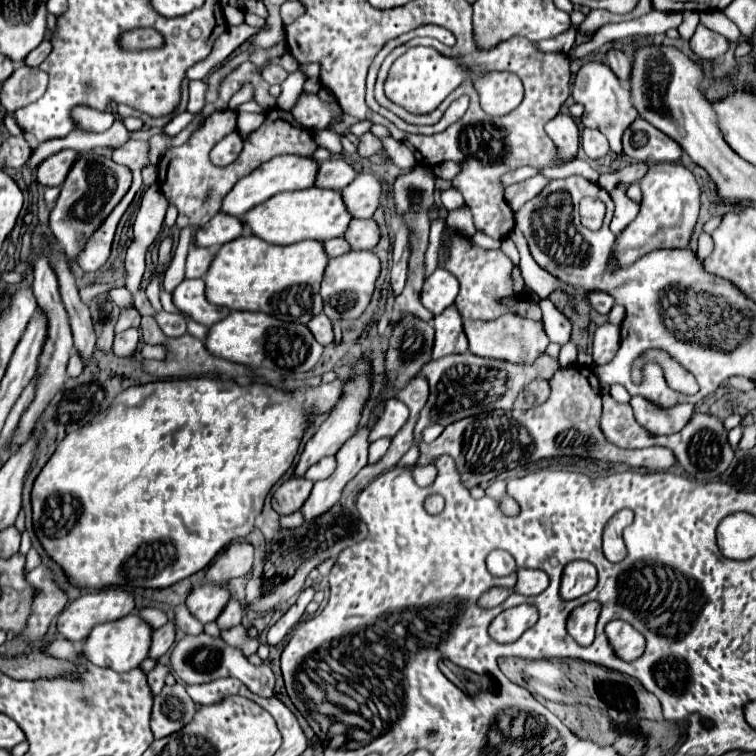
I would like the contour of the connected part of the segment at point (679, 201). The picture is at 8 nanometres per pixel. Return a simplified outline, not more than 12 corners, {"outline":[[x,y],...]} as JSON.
{"outline":[[679,163],[639,181],[641,211],[613,245],[619,267],[687,247],[699,185]]}

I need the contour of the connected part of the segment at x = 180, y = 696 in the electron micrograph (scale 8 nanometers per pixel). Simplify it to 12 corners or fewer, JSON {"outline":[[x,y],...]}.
{"outline":[[183,683],[155,695],[151,731],[155,739],[185,727],[197,705]]}

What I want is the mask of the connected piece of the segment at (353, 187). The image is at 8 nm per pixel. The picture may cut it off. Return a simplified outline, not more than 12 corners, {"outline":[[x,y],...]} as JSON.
{"outline":[[357,175],[341,191],[355,219],[373,217],[381,205],[381,181]]}

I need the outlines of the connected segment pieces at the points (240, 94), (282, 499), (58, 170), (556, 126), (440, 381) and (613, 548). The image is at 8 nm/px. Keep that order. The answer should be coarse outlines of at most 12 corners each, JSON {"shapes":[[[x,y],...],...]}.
{"shapes":[[[251,83],[231,97],[229,109],[237,109],[241,103],[251,101],[255,93]],[[309,479],[285,481],[271,499],[279,515],[301,509],[311,493]],[[63,149],[37,167],[45,187],[63,183],[77,151]],[[559,113],[545,125],[561,159],[575,159],[579,129],[575,119]],[[449,355],[423,367],[429,399],[413,445],[433,423],[447,427],[511,409],[557,359],[513,365]],[[623,509],[603,531],[603,553],[612,563],[625,559],[621,531],[634,521]]]}

